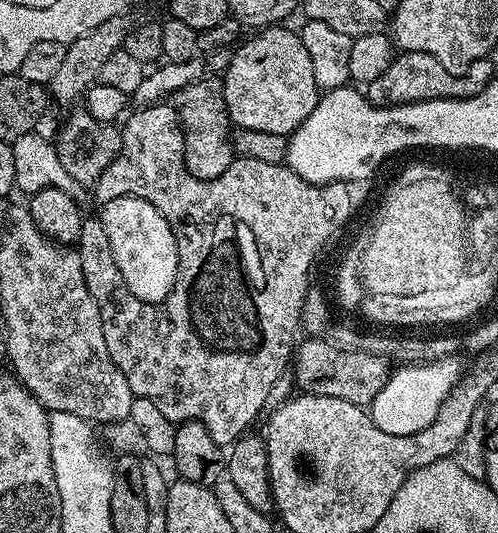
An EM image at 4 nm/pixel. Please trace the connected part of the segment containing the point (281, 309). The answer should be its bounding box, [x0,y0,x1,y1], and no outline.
[76,102,356,448]

